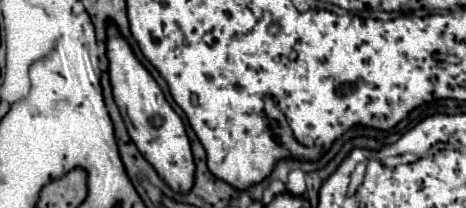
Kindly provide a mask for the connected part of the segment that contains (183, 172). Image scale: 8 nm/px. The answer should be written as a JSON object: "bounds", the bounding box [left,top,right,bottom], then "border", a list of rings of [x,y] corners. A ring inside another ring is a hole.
{"bounds":[107,22,193,192],"border":[[[109,22],[107,24],[107,60],[109,60],[109,78],[113,88],[115,104],[125,120],[125,126],[129,130],[131,140],[139,148],[139,152],[151,162],[151,166],[157,170],[157,174],[175,190],[175,192],[189,192],[193,186],[193,154],[189,146],[189,138],[185,134],[185,126],[181,118],[175,114],[175,110],[169,106],[169,102],[163,96],[163,90],[155,82],[155,78],[147,72],[147,68],[137,60],[127,40],[121,36],[119,28]],[[159,114],[163,118],[163,126],[153,126],[149,122],[151,116]]]}

